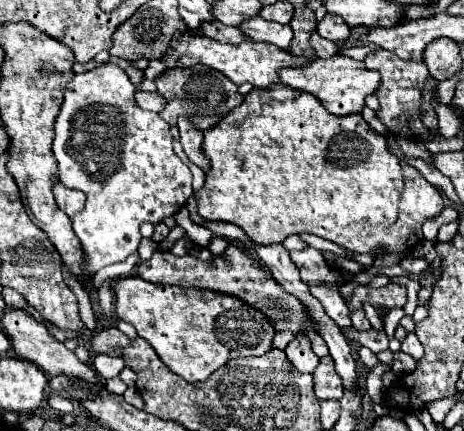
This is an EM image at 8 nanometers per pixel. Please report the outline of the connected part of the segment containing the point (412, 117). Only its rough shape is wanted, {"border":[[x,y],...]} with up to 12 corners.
{"border":[[378,49],[378,117],[398,137],[438,135],[420,113],[428,69]]}

